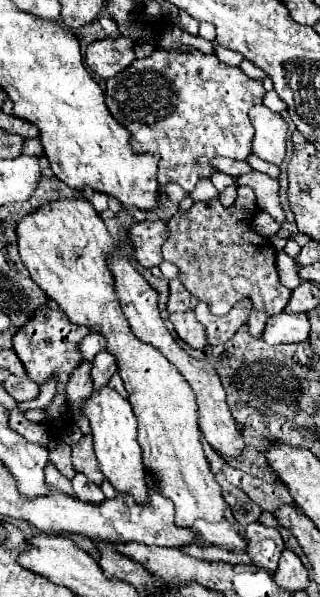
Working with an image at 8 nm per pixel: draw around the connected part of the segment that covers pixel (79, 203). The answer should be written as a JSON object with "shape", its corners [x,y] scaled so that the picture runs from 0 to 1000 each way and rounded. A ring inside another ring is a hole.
{"shape":[[[188,335],[156,338],[138,348],[125,348],[106,358],[88,358],[56,375],[56,415],[63,432],[75,436],[75,446],[88,449],[100,469],[144,489],[150,499],[163,499],[181,516],[213,529],[225,543],[269,546],[331,566],[331,586],[363,600],[369,626],[388,640],[388,650],[400,653],[400,670],[419,683],[419,697],[431,700],[431,744],[444,750],[444,774],[450,787],[475,797],[488,821],[538,838],[550,851],[550,881],[563,884],[600,884],[606,871],[631,868],[644,874],[681,874],[706,864],[706,838],[694,831],[694,821],[650,781],[650,771],[638,764],[638,750],[625,740],[625,710],[619,710],[619,680],[600,650],[588,650],[588,640],[475,583],[469,576],[431,570],[394,536],[394,529],[375,519],[375,499],[356,486],[356,462],[338,449],[338,429],[356,422],[356,402],[338,392],[319,365],[294,352],[294,345],[269,335]]]}

